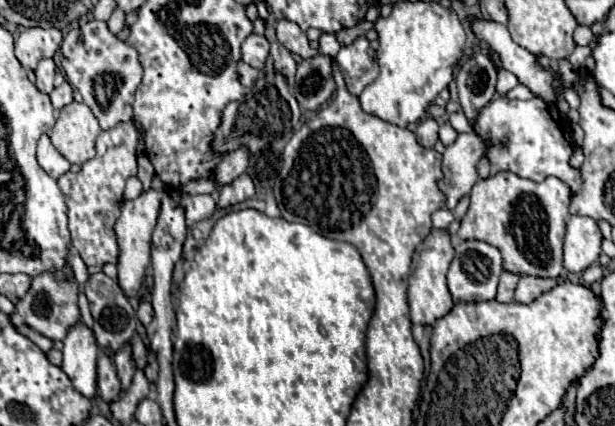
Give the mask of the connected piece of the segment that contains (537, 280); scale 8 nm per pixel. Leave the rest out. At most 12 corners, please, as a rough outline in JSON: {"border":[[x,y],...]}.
{"border":[[523,275],[515,301],[531,303],[559,279]]}

